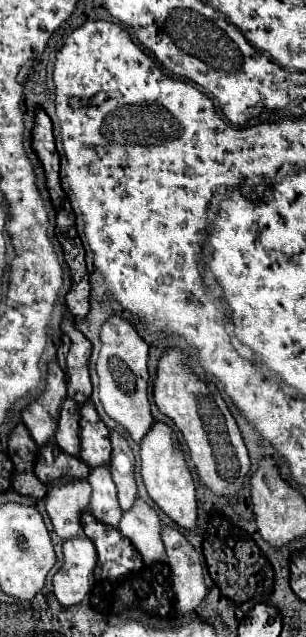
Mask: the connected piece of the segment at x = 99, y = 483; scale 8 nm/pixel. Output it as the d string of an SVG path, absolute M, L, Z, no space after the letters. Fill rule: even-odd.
M108 467L92 469L90 475L88 475L88 483L94 489L92 491L92 501L88 505L94 519L98 519L104 525L118 527L120 517L122 517L122 509L118 505L116 485L112 481L112 475L110 475Z

